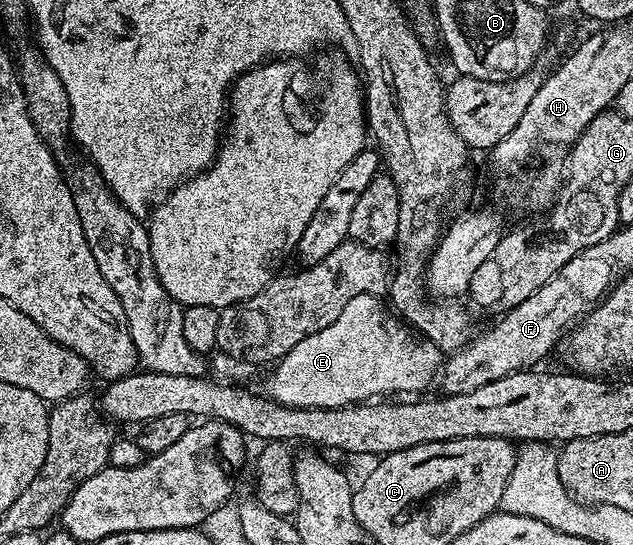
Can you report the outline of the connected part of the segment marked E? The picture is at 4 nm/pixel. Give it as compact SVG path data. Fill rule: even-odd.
M363 293L354 295L354 299L342 307L342 315L338 315L330 327L322 327L322 331L302 339L298 347L275 362L276 370L268 377L266 393L277 405L289 405L291 409L343 409L346 405L388 399L391 393L420 395L435 377L437 380L445 360L445 354L429 337L413 332L381 298Z

